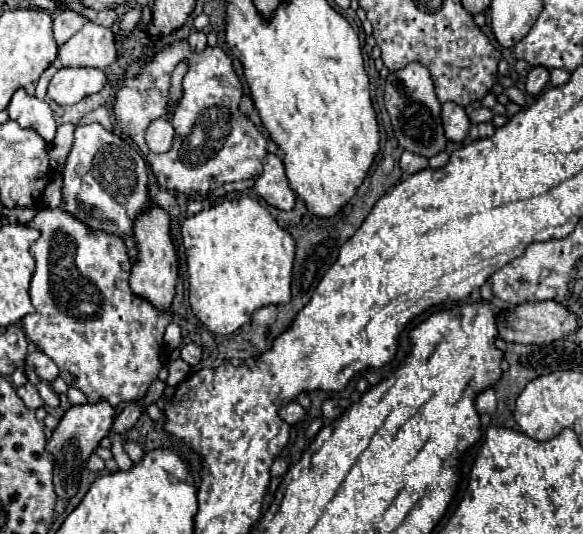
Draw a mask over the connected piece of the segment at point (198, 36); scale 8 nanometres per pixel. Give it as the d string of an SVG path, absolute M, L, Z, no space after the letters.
M194 31L188 37L188 43L190 43L192 51L204 51L206 49L206 33L204 31Z

